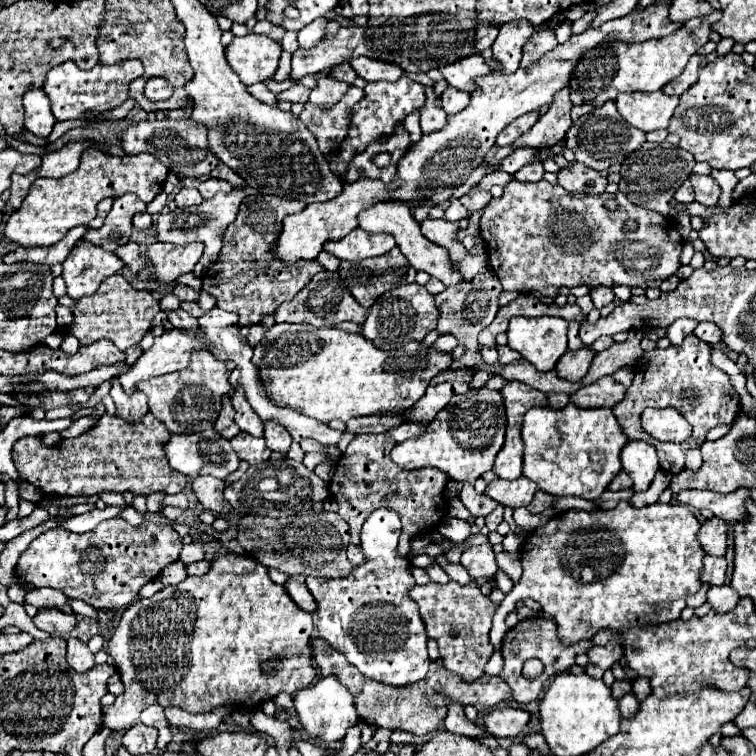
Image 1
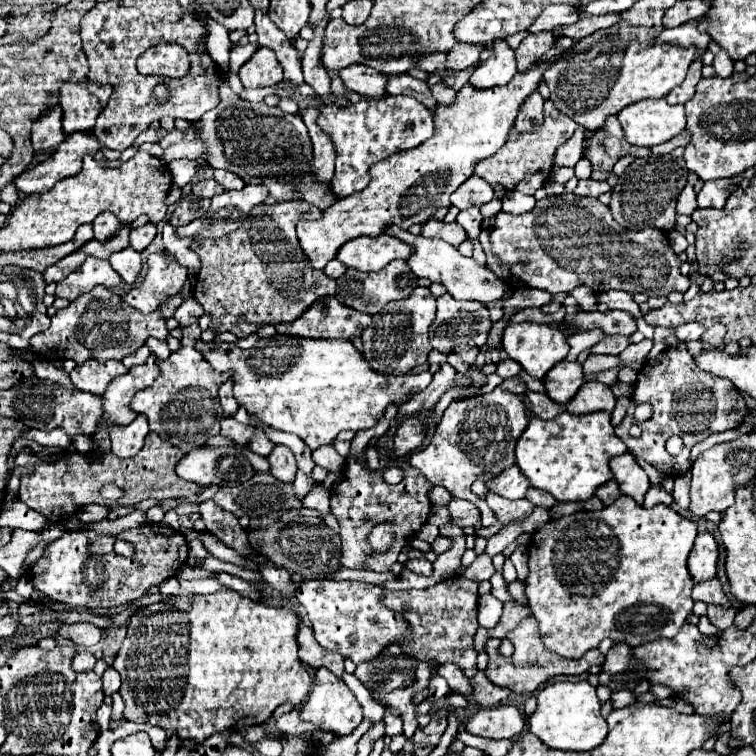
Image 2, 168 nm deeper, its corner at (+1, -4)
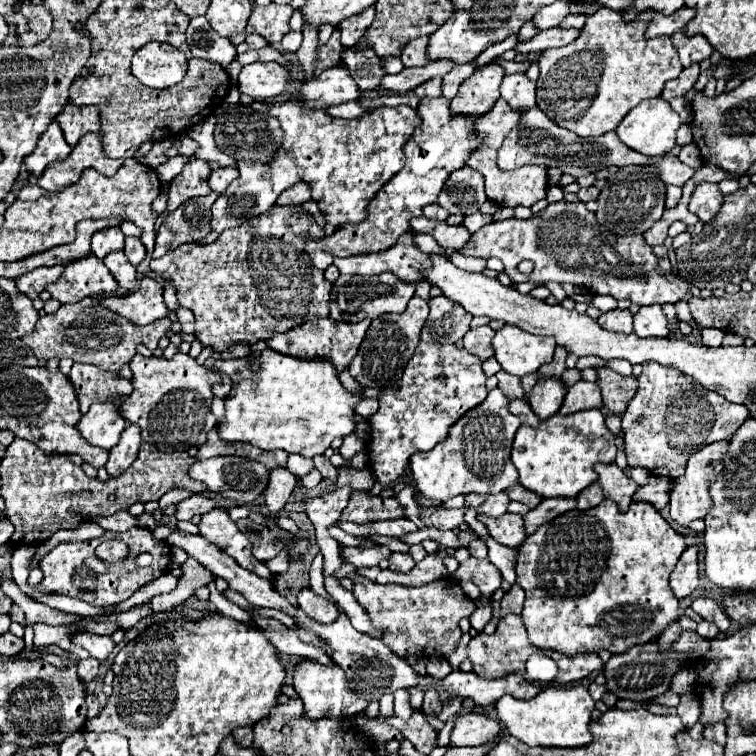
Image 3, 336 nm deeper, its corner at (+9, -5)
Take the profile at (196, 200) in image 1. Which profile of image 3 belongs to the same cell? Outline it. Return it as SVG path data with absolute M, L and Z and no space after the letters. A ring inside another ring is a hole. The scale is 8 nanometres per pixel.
M211 192L203 198L191 198L183 202L175 212L167 214L157 238L153 258L175 250L181 244L197 244L211 232L211 204L219 194Z

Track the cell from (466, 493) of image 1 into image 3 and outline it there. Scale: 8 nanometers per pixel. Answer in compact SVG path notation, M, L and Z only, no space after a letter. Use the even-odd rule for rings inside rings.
M437 508L431 514L431 524L437 530L457 530L463 524L463 508L459 508L459 510L443 510L443 508Z

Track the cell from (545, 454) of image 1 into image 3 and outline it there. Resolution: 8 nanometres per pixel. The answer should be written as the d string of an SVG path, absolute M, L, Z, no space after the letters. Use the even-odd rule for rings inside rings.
M593 408L593 410L583 410L583 412L569 414L569 416L555 414L547 420L543 420L543 422L539 422L535 428L521 426L515 434L511 460L513 460L515 468L519 470L519 484L525 486L527 490L531 490L531 492L535 492L543 498L557 498L557 496L575 498L583 488L587 488L589 484L593 484L597 480L597 472L593 470L593 466L597 462L603 462L603 464L615 462L615 454L617 454L615 436L605 426L603 412Z

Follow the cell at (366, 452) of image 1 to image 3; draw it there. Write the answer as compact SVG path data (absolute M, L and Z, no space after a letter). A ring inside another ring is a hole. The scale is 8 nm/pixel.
M353 492L349 506L341 514L343 522L375 522L375 520L395 520L403 518L405 510L397 498L369 496L367 492Z

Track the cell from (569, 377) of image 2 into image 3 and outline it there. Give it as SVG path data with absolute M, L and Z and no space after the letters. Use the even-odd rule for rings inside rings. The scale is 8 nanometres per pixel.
M539 378L539 382L533 386L533 390L527 396L527 402L531 410L539 416L539 420L547 420L549 416L557 414L561 408L561 402L565 398L567 388L557 378Z

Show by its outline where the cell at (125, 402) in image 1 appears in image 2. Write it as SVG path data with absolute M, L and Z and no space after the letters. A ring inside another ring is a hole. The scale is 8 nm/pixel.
M137 415L129 425L111 425L107 431L111 437L111 451L117 457L133 457L143 447L149 423L145 415Z

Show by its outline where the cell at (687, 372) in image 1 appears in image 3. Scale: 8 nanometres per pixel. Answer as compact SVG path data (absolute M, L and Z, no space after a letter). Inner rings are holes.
M645 362L639 376L639 392L621 418L627 462L655 476L675 480L685 472L687 458L695 454L695 450L719 440L729 440L747 418L747 406L727 402L723 396L699 386L693 378L679 374L679 370L659 366L657 362Z

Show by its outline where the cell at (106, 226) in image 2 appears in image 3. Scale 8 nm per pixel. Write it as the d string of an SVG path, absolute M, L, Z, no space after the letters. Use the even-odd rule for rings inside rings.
M99 230L99 232L91 238L93 254L103 260L109 252L123 250L123 240L125 240L125 236L123 236L121 230Z

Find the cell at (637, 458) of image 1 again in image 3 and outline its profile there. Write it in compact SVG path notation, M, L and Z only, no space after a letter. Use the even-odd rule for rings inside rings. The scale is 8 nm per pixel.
M597 464L595 472L599 474L603 496L613 500L619 506L619 512L627 512L631 504L631 496L637 490L635 480L627 478L617 464Z

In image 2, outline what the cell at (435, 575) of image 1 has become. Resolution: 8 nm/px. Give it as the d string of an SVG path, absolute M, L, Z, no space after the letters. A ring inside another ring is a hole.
M409 559L407 567L409 567L409 571L413 571L417 575L423 575L423 577L433 575L433 565L427 559Z

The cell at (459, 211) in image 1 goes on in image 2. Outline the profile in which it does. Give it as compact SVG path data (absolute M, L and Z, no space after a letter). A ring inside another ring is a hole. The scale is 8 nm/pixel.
M477 207L459 211L455 223L461 225L469 233L469 237L477 237L479 235L479 229L481 229L481 213L479 213Z

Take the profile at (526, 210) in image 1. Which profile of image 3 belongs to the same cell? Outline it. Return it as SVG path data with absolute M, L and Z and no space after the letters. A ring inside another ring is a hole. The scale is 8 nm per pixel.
M555 202L543 212L529 220L501 220L483 226L471 236L471 242L459 250L465 256L475 258L499 258L505 264L505 274L517 284L517 264L531 260L535 264L533 274L527 280L533 282L569 282L583 286L591 294L607 294L615 300L631 300L635 304L675 304L679 302L689 286L673 272L663 272L657 264L651 246L645 244L643 236L615 238L609 230L597 224L595 214L585 208L583 202Z

